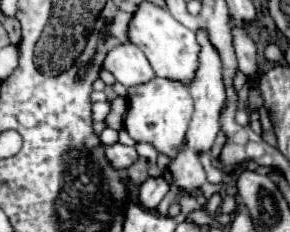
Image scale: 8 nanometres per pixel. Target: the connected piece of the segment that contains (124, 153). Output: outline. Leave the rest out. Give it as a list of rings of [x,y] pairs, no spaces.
[[[116,142],[110,146],[104,146],[104,156],[116,170],[126,170],[138,158],[138,152],[132,146],[124,146]]]

